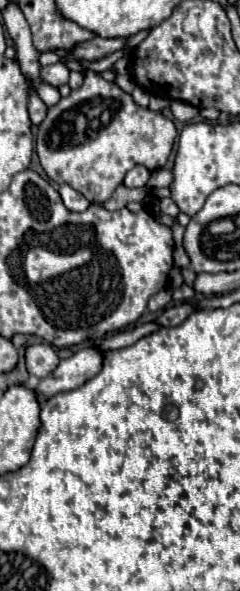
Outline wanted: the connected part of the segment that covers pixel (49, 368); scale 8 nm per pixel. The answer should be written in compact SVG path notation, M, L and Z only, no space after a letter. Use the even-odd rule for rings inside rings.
M31 344L25 348L25 364L29 374L45 378L57 368L59 358L51 344Z

